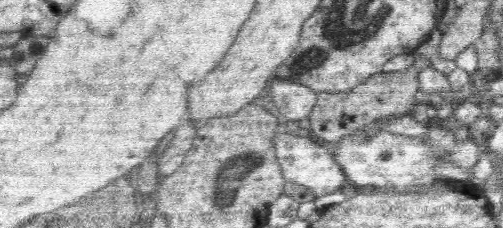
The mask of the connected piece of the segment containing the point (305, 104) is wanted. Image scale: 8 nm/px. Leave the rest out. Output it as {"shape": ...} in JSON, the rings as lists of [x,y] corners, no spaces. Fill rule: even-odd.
{"shape":[[[275,80],[268,91],[269,98],[277,106],[282,121],[308,118],[317,100],[317,93],[314,90],[291,80]]]}

